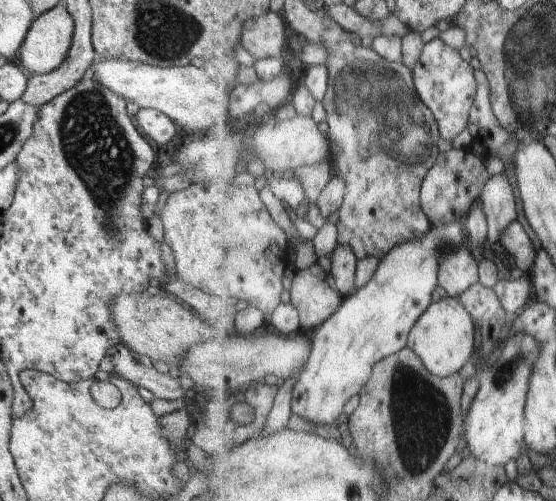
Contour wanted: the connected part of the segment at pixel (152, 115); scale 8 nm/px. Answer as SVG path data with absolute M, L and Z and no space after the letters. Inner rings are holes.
M140 108L140 111L136 113L136 119L140 131L144 131L144 135L152 139L156 145L164 145L172 141L174 136L181 131L168 115L153 108Z

